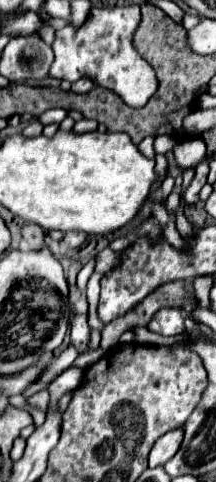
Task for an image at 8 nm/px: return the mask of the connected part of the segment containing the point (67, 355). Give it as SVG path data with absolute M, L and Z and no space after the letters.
M69 345L59 357L49 363L49 367L43 371L43 375L39 377L39 381L35 381L33 385L29 385L29 389L27 389L23 395L25 395L25 397L31 397L31 395L39 393L41 389L45 389L45 387L49 385L49 381L55 379L57 375L70 367L77 357L77 350L72 345Z

